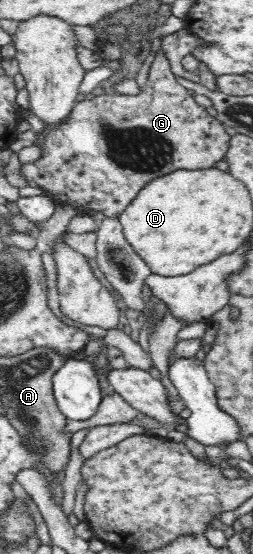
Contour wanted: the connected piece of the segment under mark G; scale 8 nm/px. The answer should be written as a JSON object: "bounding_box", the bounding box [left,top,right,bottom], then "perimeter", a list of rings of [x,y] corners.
{"bounding_box":[19,48,229,218],"perimeter":[[[161,48],[152,62],[151,70],[149,71],[147,80],[142,87],[142,92],[137,95],[115,95],[113,94],[99,94],[91,98],[85,97],[79,99],[74,103],[72,110],[69,112],[68,118],[61,123],[56,123],[45,129],[43,138],[40,140],[40,156],[36,157],[33,162],[19,162],[19,174],[24,177],[28,184],[38,186],[43,191],[55,206],[72,206],[78,215],[89,215],[90,212],[102,213],[105,218],[119,218],[119,216],[126,210],[126,207],[138,196],[139,191],[142,190],[151,180],[166,176],[170,172],[176,170],[200,170],[205,168],[212,168],[219,160],[223,160],[226,154],[226,149],[229,145],[229,135],[220,123],[217,117],[212,117],[207,111],[206,107],[194,101],[194,96],[188,92],[186,87],[183,87],[176,79],[175,75],[170,69],[170,65]]]}

